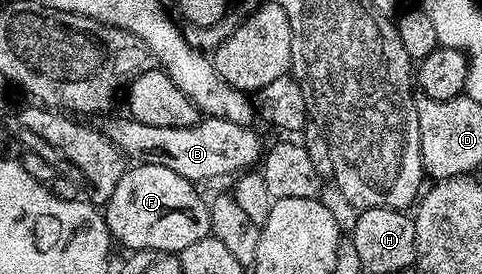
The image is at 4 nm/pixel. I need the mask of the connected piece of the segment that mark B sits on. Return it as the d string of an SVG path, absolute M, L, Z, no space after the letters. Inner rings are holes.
M128 115L112 117L110 116L108 118L110 121L103 125L103 132L130 162L162 164L168 170L175 171L176 174L194 183L209 181L212 177L225 177L228 173L240 174L242 171L256 166L263 157L263 144L261 145L260 139L257 138L256 128L231 123L229 119L222 117L205 117L199 119L191 127L147 127L147 123L134 121Z

